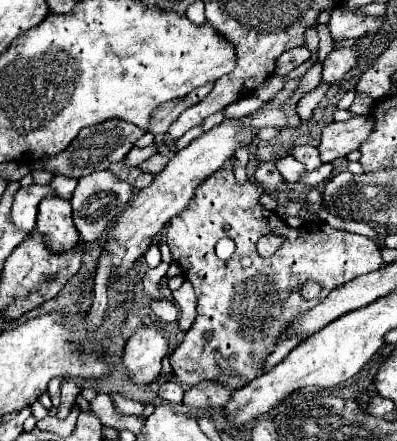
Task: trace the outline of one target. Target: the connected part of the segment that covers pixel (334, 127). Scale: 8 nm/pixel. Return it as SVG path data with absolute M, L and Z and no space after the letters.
M355 116L347 122L331 122L321 136L321 162L333 162L335 158L347 156L351 150L361 146L361 142L369 136L371 130L371 116Z

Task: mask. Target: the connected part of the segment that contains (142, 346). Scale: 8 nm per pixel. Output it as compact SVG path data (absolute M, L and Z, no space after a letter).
M143 324L127 340L123 362L135 382L149 384L159 376L161 360L167 356L167 352L169 352L167 336L159 328Z

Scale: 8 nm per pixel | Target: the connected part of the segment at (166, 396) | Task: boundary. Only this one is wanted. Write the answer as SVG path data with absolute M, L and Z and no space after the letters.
M167 380L167 382L161 382L159 396L171 404L179 404L183 398L183 388L177 380Z

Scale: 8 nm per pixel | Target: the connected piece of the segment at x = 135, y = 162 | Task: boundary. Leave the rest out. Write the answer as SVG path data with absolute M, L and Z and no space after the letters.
M155 144L145 146L145 148L137 148L137 146L133 146L131 152L125 156L125 164L127 164L127 166L139 166L141 162L149 160L149 158L151 158L153 154L157 154L157 152L159 152L159 148L157 148Z

